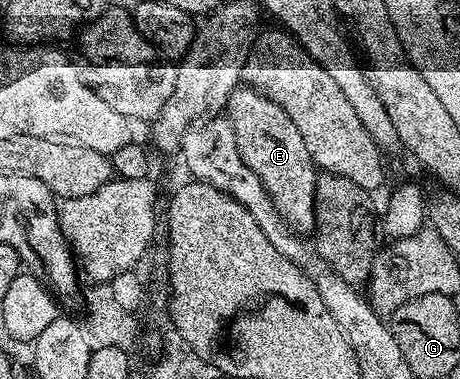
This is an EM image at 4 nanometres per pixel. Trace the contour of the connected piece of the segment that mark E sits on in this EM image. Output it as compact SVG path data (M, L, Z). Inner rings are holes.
M238 87L229 96L227 116L235 131L235 147L243 163L259 175L275 211L290 229L301 235L308 234L308 229L310 232L315 226L313 212L319 170L307 151L307 143L303 143L303 135L299 135L299 127L291 123L291 115L262 90Z

